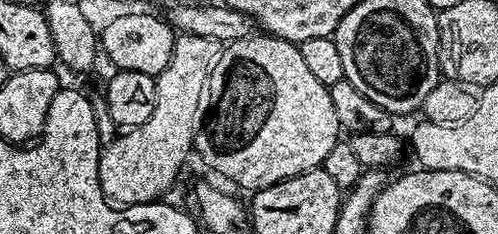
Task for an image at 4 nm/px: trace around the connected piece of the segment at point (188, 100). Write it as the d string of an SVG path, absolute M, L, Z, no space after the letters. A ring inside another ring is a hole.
M180 33L174 43L174 51L170 63L166 63L166 67L158 76L156 76L156 102L154 103L154 112L150 114L150 119L146 119L146 123L135 125L134 128L121 132L113 139L109 145L103 146L100 150L100 162L98 163L98 183L102 187L104 196L117 206L125 205L141 205L142 203L150 203L151 201L161 200L165 196L164 192L171 187L176 181L176 176L180 173L180 168L188 161L188 153L193 152L196 144L196 136L200 130L200 125L204 122L204 106L208 100L208 80L214 71L214 67L218 63L220 56L224 54L224 45L218 39L206 39L206 35L190 35L189 33Z

